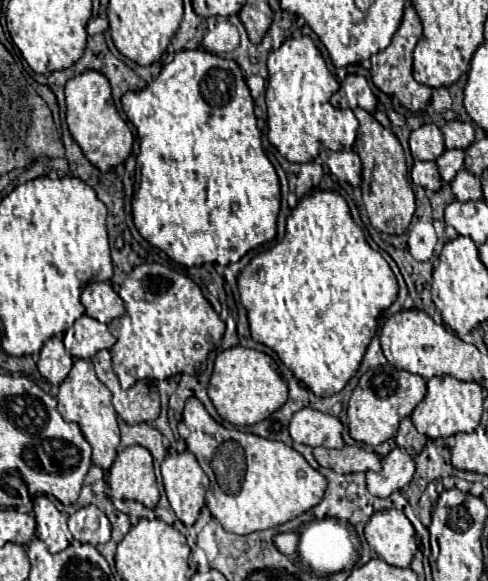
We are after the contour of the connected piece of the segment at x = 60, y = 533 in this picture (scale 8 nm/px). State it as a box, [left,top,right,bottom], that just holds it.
[33,495,72,554]

